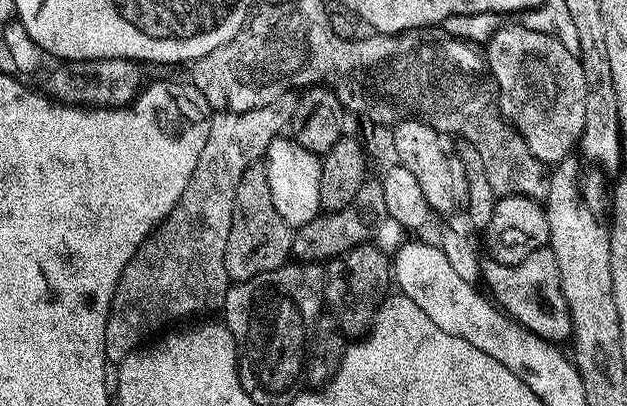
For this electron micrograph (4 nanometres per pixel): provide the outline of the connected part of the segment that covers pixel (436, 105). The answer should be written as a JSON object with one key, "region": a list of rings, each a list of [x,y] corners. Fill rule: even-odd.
{"region":[[[429,27],[426,29],[408,29],[404,33],[376,33],[368,35],[372,37],[360,37],[357,41],[347,41],[344,37],[339,37],[338,34],[332,33],[328,37],[328,81],[327,88],[333,93],[349,114],[357,113],[360,117],[365,117],[368,121],[373,121],[376,125],[389,125],[395,127],[402,121],[425,121],[430,127],[434,127],[438,132],[461,137],[461,142],[473,145],[478,151],[478,155],[482,155],[483,166],[486,169],[486,176],[490,179],[490,186],[494,192],[500,197],[509,197],[510,195],[522,195],[523,197],[534,197],[543,199],[548,194],[548,173],[544,162],[539,161],[537,157],[532,155],[532,152],[526,147],[526,143],[520,137],[519,133],[509,125],[503,117],[500,116],[498,108],[498,94],[496,92],[496,82],[492,80],[485,58],[482,56],[475,44],[459,41],[457,37],[449,37],[443,31],[437,31],[435,28]]]}

